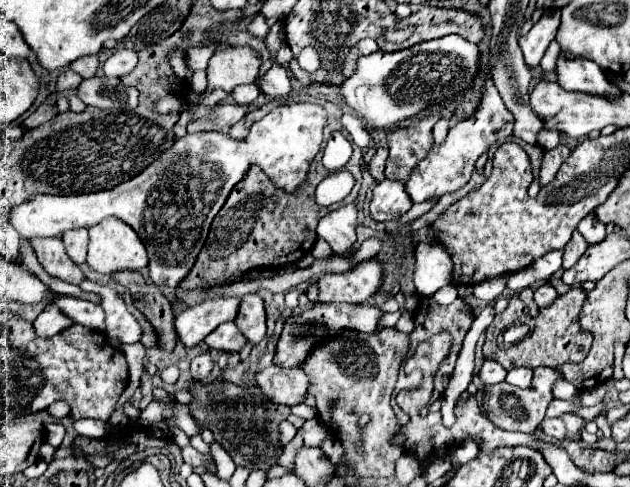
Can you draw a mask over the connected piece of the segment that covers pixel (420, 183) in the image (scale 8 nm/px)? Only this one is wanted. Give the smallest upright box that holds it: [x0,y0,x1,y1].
[406,75,512,203]

